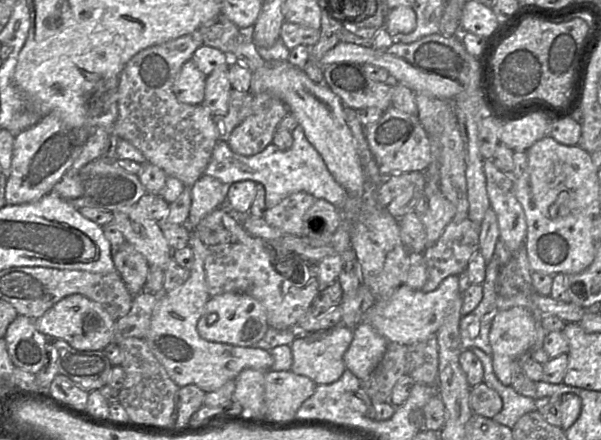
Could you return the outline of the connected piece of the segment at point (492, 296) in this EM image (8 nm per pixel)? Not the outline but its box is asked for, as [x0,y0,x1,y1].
[459,240,530,360]

